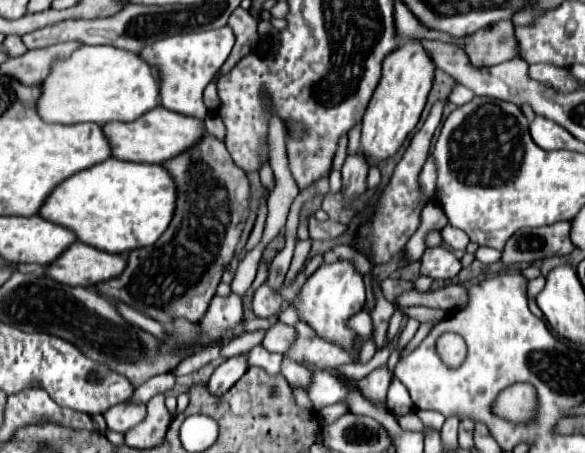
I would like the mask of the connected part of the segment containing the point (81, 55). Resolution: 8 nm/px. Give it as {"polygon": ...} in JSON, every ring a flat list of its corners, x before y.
{"polygon":[[86,45,74,51,68,59,56,61,50,75,42,83,38,113,48,123,98,123,136,121,146,111,160,105,160,85,152,75,150,65,140,55,122,51,110,45]]}

